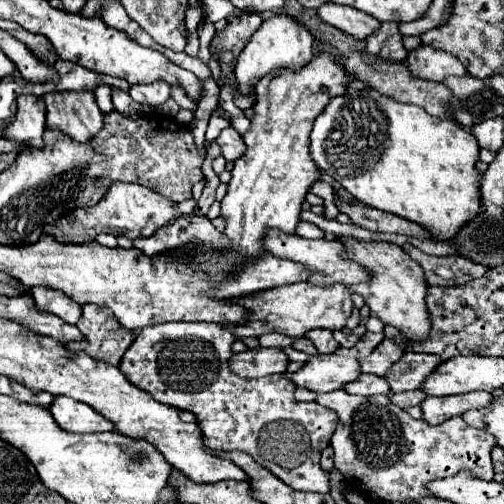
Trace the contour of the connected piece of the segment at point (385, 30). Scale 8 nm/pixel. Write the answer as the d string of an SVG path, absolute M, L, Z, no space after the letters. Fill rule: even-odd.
M382 23L378 33L366 39L364 53L370 59L386 59L394 63L402 63L408 57L408 51L402 45L402 35L396 23Z

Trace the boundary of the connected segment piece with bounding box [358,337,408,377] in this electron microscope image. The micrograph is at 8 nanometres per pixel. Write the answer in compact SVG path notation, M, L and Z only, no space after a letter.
M386 337L368 357L358 359L360 371L382 377L390 369L390 365L394 365L402 357L402 353L406 351L406 345L408 345L408 339L404 339L404 345L398 345L394 339Z

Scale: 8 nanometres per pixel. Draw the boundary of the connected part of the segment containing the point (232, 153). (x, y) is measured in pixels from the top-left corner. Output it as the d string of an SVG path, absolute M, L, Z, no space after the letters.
M234 127L224 129L216 141L222 147L222 155L224 155L226 161L234 163L236 159L240 159L244 155L244 141Z

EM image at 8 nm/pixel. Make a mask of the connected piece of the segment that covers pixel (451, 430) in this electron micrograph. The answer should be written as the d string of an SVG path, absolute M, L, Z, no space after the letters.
M344 389L322 393L316 399L320 405L334 409L340 417L340 423L334 431L334 467L346 477L354 479L358 483L358 489L378 503L390 503L390 501L414 501L422 499L428 493L426 483L450 477L462 469L472 471L478 479L492 479L492 459L490 451L496 445L494 437L486 431L474 429L462 421L462 417L452 417L440 425L428 425L422 419L412 419L404 409L390 403L388 395L372 395L372 397L356 397L346 393Z

